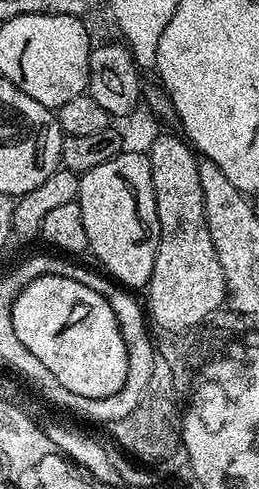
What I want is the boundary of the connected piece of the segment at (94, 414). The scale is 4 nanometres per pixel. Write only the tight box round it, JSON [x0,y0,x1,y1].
[49,273,157,424]

